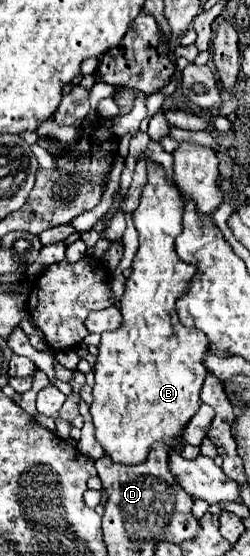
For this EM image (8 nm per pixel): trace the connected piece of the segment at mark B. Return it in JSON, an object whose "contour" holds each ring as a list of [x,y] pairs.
{"contour":[[[148,167],[148,181],[140,193],[140,205],[132,213],[132,223],[138,231],[140,247],[136,257],[132,259],[132,275],[126,281],[124,295],[120,299],[120,313],[122,325],[112,331],[104,333],[100,339],[100,353],[94,365],[94,403],[90,405],[90,413],[96,427],[96,439],[104,447],[104,451],[112,457],[114,463],[136,465],[142,463],[148,455],[148,449],[156,441],[166,443],[180,443],[180,431],[188,425],[188,419],[196,415],[200,409],[200,389],[208,369],[204,367],[204,355],[208,353],[208,339],[200,335],[200,331],[188,331],[178,319],[176,301],[188,291],[190,281],[196,273],[196,265],[184,263],[176,255],[174,241],[182,231],[182,215],[184,215],[184,201],[174,185],[168,179],[162,167]]]}

